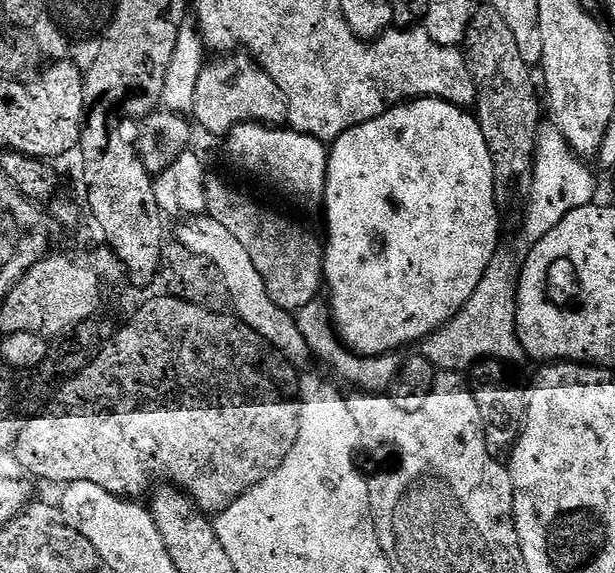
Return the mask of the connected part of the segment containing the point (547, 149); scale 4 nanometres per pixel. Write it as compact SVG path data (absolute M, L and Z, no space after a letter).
M555 127L539 132L533 156L533 178L530 180L531 204L527 207L523 228L519 231L519 243L523 249L536 247L568 213L577 208L588 207L596 200L592 173L583 166L584 160L572 151L562 130Z

